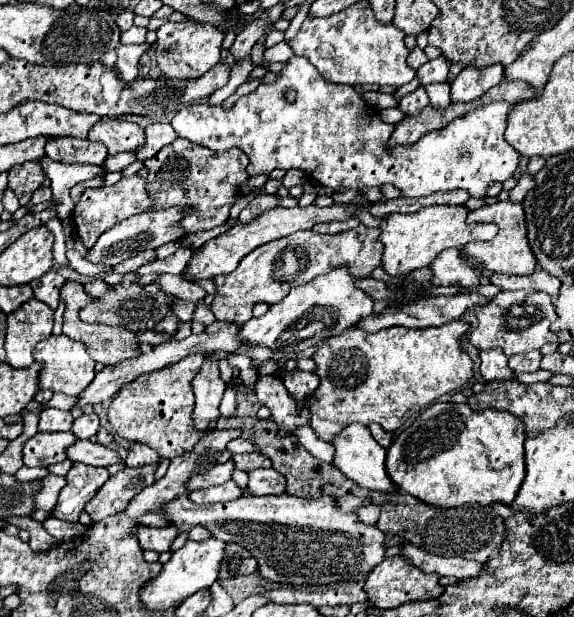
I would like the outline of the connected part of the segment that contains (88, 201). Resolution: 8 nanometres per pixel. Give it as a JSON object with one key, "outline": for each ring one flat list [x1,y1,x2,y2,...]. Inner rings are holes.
{"outline":[[133,175,133,177,123,177,119,179,115,185,111,187,99,187,99,189,87,189,79,203,75,205,73,209,73,223,75,223,75,229,77,229,77,235,81,237,83,245,85,247,91,247,97,237,105,231,105,229,111,229,113,225,117,225,119,221,127,219,129,215,135,215,137,211,143,211,151,205,151,199,147,197,147,191,145,191,145,179,139,177,139,175]]}

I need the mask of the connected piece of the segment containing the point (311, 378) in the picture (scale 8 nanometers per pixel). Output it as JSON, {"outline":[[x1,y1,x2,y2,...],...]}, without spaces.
{"outline":[[301,369,295,371,287,371,283,377,283,383,287,387,287,391,297,399,303,401,305,395,313,393,319,387,319,377,315,377,315,373,307,373]]}

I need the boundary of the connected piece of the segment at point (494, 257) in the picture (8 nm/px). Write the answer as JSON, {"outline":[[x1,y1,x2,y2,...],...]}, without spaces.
{"outline":[[497,201,491,205,483,205,475,211,469,213,469,221,489,221,489,223,497,223,499,225,499,233,495,235,495,239,487,241,487,243,467,243,463,247,463,253,467,253,469,257,477,259,479,263,483,263,485,269,493,271,493,273,505,273,505,275,531,275,537,267,535,255,531,253,531,247,527,243,527,231,525,231,525,213,523,207,519,203,511,203,511,201]]}

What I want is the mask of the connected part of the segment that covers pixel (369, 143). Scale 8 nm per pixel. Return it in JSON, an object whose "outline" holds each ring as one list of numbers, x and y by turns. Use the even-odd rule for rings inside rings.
{"outline":[[293,57,287,61,287,67,279,73,275,83,261,83,253,93,237,99,231,109,223,109,223,105,211,103,191,103,183,107,171,121,173,129,179,137,185,137,197,145,209,147,213,151,225,151,231,147,239,147,247,157,247,173,261,175,271,173,273,169,301,169,309,179,321,183,323,187,339,189,363,189,363,187,379,187,383,183,395,185,405,197,421,197,433,191,449,191,449,189,465,189,471,197,485,197,485,189,489,183,503,183,509,179,519,163,519,153,505,141,505,121,509,107,505,103,489,103,483,109,475,109,465,117,457,117,451,125,431,131,423,135,413,145,399,145,395,149,387,149,387,141,391,137,393,125,387,125,379,119,379,115,367,107,361,99,359,91,349,85,335,85,331,81,323,81,319,71,303,57],[287,91,295,93,295,101,287,101]]}

